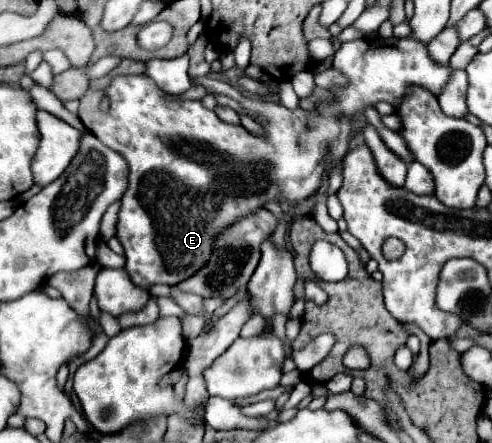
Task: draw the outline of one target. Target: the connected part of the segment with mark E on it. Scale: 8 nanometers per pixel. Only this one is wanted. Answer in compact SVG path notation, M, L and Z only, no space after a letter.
M372 38L372 40L354 40L354 42L344 42L338 52L334 54L334 60L332 60L332 68L338 70L340 74L344 74L348 78L348 84L344 86L334 86L330 88L332 92L332 98L330 102L328 100L322 100L316 104L316 110L302 110L302 108L296 108L296 110L288 110L284 108L282 104L274 102L274 100L264 100L264 98L246 98L242 96L238 90L234 90L234 86L230 86L228 82L214 82L212 88L218 88L222 90L222 94L234 98L236 102L240 102L248 112L252 114L258 114L258 116L264 116L266 120L260 122L260 126L264 128L264 136L256 136L252 132L248 132L244 126L240 124L226 124L222 122L212 110L204 108L200 104L200 100L180 100L180 102L174 102L174 100L166 100L162 98L160 94L160 88L154 84L154 80L148 80L148 76L116 76L112 78L110 86L104 91L92 91L88 90L86 94L80 99L78 118L80 122L84 124L86 130L90 130L102 144L106 144L108 148L116 150L116 152L122 152L122 156L128 160L128 166L130 166L130 178L128 178L128 190L126 194L122 196L122 206L120 206L120 214L118 214L118 232L116 232L116 238L122 242L124 250L126 250L126 266L124 270L128 272L130 280L144 288L146 292L154 286L154 284L168 284L168 286L176 286L180 284L182 280L188 280L190 276L194 276L198 270L204 268L204 264L208 264L208 260L212 258L212 252L214 252L214 242L218 238L218 234L226 228L230 228L232 224L240 222L244 216L260 210L266 206L266 202L270 200L276 200L276 202L300 202L300 200L306 200L310 198L312 194L316 194L320 188L322 188L322 182L324 182L324 172L326 172L326 164L330 166L330 170L334 168L340 168L342 166L342 160L348 152L348 144L350 140L356 136L356 130L354 130L354 120L356 116L364 110L364 106L368 104L376 104L380 100L386 100L390 102L392 106L398 106L400 98L404 96L404 88L410 86L410 84L418 84L418 86L424 86L426 90L430 90L432 94L438 94L442 90L442 84L446 84L448 76L450 76L450 66L440 66L436 62L430 60L428 52L426 52L426 46L424 44L418 44L416 40L410 40L410 38L390 38L390 40L384 40L384 38Z

